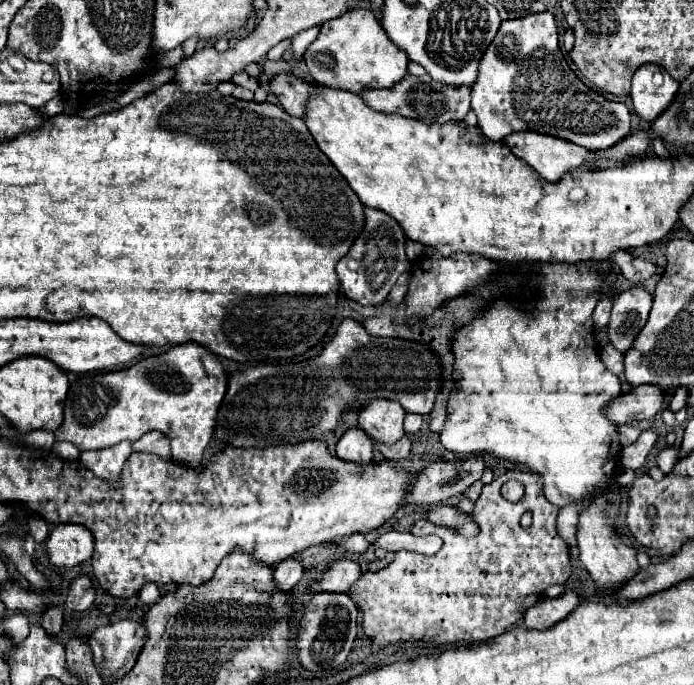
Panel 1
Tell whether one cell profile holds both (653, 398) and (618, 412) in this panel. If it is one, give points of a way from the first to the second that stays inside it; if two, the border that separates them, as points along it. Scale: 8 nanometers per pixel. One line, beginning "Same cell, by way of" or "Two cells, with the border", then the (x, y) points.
Same cell, by way of (626, 410)

